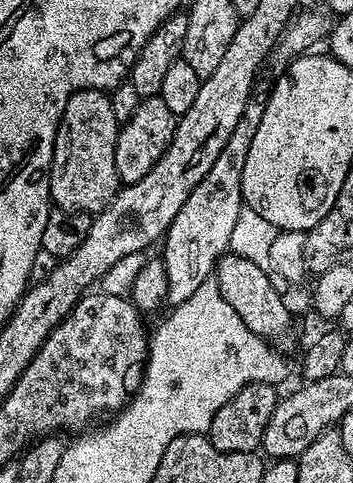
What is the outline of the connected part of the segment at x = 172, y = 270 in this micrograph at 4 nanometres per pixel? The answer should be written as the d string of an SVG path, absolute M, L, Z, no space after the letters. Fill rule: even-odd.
M243 117L236 125L232 137L228 137L228 145L220 149L220 157L212 164L212 169L192 189L188 201L176 213L176 221L166 230L161 240L160 258L164 269L168 269L168 293L166 303L171 308L179 307L204 281L211 278L214 268L218 265L218 259L227 254L232 229L236 225L236 217L243 209L242 201L242 174L244 173L244 161L248 157L248 145L252 145L255 124L249 123L249 118Z

